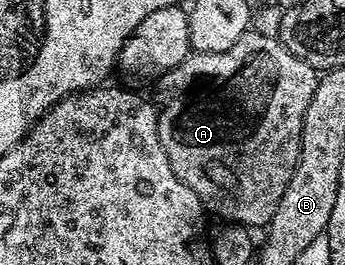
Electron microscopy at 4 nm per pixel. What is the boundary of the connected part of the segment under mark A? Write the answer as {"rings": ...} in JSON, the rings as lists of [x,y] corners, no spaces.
{"rings":[[[250,31],[244,33],[227,51],[215,51],[214,53],[194,53],[183,59],[171,71],[167,71],[156,82],[157,97],[157,126],[159,127],[159,143],[163,143],[163,151],[171,163],[171,171],[181,178],[195,195],[199,195],[201,204],[205,206],[210,214],[218,213],[229,223],[236,223],[246,227],[253,225],[268,226],[269,221],[275,215],[275,207],[279,207],[279,199],[283,199],[283,191],[287,191],[287,183],[291,183],[291,175],[297,166],[299,151],[301,150],[301,132],[303,131],[303,119],[307,115],[307,105],[311,103],[311,95],[315,95],[317,86],[318,70],[312,69],[303,59],[299,59],[287,47],[282,45],[276,36],[268,37],[265,33]]]}

